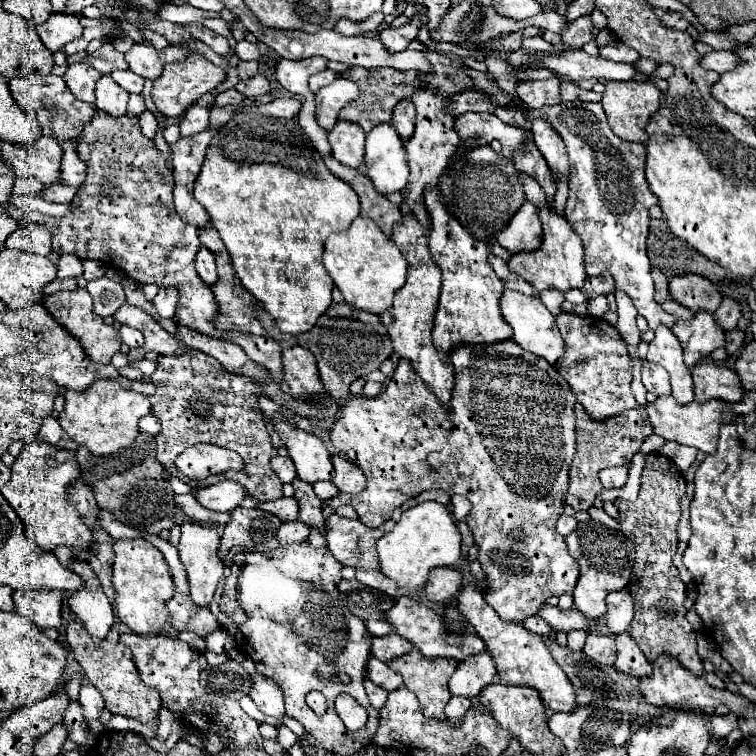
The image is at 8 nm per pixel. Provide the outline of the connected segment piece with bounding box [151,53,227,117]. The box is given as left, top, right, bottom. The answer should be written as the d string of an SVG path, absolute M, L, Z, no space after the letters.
M189 55L185 61L181 63L169 63L165 65L163 73L159 79L153 81L153 91L151 91L151 97L153 97L153 103L157 105L157 109L167 115L167 117L177 117L181 115L193 101L197 101L203 93L207 91L213 91L219 83L225 81L225 71L217 65L213 65L211 61L207 61L203 55Z

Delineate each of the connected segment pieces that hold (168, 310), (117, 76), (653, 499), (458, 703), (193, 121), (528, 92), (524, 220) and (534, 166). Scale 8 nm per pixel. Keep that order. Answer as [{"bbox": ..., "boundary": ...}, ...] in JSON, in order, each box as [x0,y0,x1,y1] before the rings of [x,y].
[{"bbox":[153,287,177,319],"boundary":[[[165,287],[165,289],[159,289],[159,293],[155,295],[153,299],[153,305],[155,309],[159,311],[161,317],[167,317],[171,319],[175,315],[175,307],[177,307],[177,289],[175,287]]]},{"bbox":[111,69,145,93],"boundary":[[[121,69],[113,71],[113,73],[111,73],[111,79],[113,79],[117,85],[121,85],[123,89],[127,89],[129,93],[141,93],[141,91],[143,91],[143,83],[145,83],[145,79],[141,79],[141,77],[135,75],[133,71],[121,71]]]},{"bbox":[615,453,703,677],"boundary":[[[651,453],[645,459],[641,473],[641,491],[635,503],[615,501],[619,507],[621,533],[635,545],[635,565],[629,581],[629,591],[635,597],[635,617],[629,625],[629,635],[635,639],[639,649],[653,663],[659,655],[675,657],[687,671],[701,677],[703,661],[697,655],[695,631],[685,619],[685,583],[673,565],[673,555],[677,551],[677,525],[681,519],[679,501],[685,495],[685,479],[671,459],[661,453]]]},{"bbox":[445,697,471,725],"boundary":[[[451,697],[451,701],[447,703],[445,707],[445,717],[449,723],[453,725],[459,725],[463,721],[463,715],[469,711],[469,705],[471,705],[471,699],[465,699],[465,697]]]},{"bbox":[179,105,209,137],"boundary":[[[191,105],[187,109],[185,119],[181,121],[179,129],[181,129],[181,137],[191,137],[197,135],[201,131],[205,131],[209,125],[209,109],[199,107],[199,105]]]},{"bbox":[515,77,561,107],"boundary":[[[549,77],[543,81],[517,81],[515,93],[527,107],[557,105],[561,103],[559,83],[559,77]]]},{"bbox":[497,201,543,255],"boundary":[[[525,201],[523,207],[515,213],[511,223],[497,233],[497,243],[507,249],[511,255],[521,251],[535,251],[541,247],[543,227],[539,221],[537,209]]]},{"bbox":[513,139,557,203],"boundary":[[[529,139],[529,143],[525,143],[525,151],[515,151],[513,153],[513,163],[515,163],[515,167],[521,173],[527,173],[529,177],[533,177],[543,187],[543,191],[547,193],[549,201],[553,203],[553,197],[555,197],[557,187],[555,187],[553,177],[549,175],[549,169],[545,165],[545,159],[537,151],[533,139]]]}]

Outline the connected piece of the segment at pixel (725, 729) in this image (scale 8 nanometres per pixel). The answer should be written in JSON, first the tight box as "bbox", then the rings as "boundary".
{"bbox":[711,713,737,741],"boundary":[[[727,713],[727,715],[715,715],[711,719],[711,735],[717,739],[717,741],[724,741],[733,731],[737,729],[737,715],[735,713]]]}

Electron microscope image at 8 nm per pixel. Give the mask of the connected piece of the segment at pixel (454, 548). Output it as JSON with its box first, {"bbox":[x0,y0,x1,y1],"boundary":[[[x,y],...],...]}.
{"bbox":[377,501,461,591],"boundary":[[[425,501],[403,511],[395,529],[377,541],[381,573],[393,579],[401,589],[409,591],[423,589],[429,569],[455,565],[459,561],[459,549],[461,535],[457,531],[453,515],[445,505],[435,501]]]}

